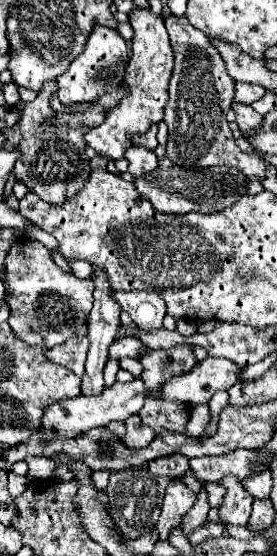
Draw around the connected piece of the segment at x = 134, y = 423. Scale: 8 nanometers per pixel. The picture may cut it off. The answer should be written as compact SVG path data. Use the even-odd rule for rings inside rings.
M138 413L128 417L124 423L126 423L126 433L120 437L124 441L124 445L128 445L132 449L142 449L144 445L150 445L156 439L156 433L142 423Z

